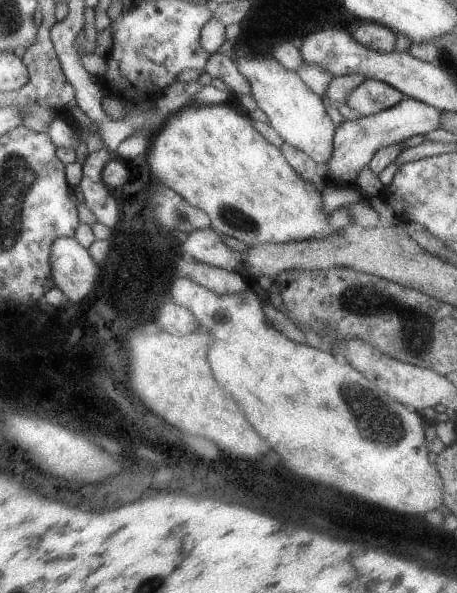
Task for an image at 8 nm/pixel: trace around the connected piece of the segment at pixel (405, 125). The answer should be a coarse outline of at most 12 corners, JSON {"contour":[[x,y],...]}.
{"contour":[[406,97],[336,127],[328,182],[354,183],[377,150],[441,128]]}

